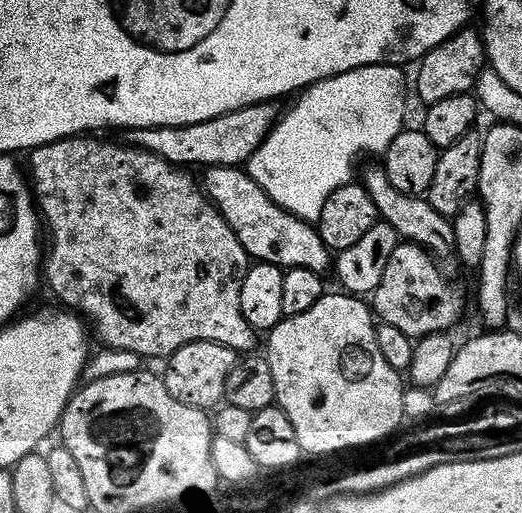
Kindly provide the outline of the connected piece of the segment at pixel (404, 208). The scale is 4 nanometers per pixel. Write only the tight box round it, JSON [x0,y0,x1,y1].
[359,164,454,259]

